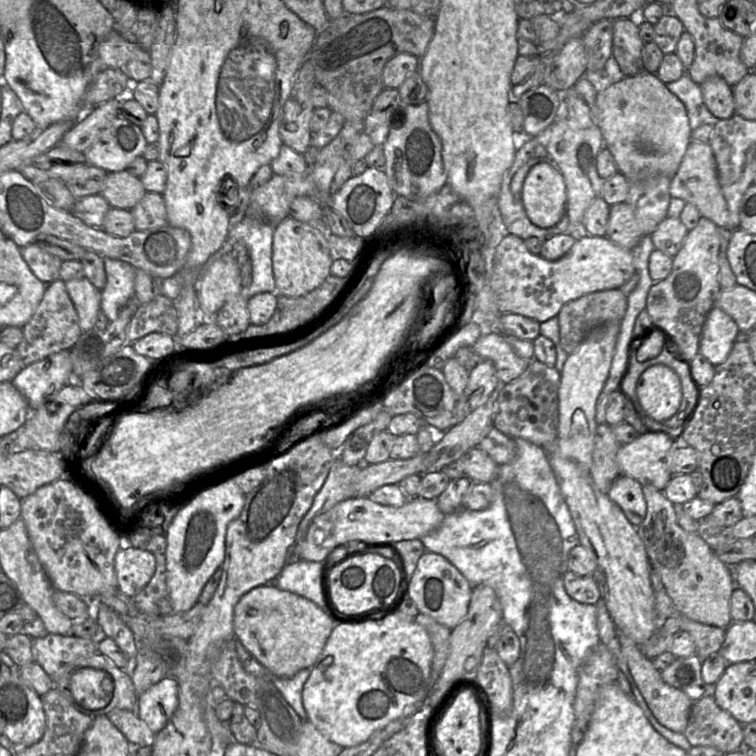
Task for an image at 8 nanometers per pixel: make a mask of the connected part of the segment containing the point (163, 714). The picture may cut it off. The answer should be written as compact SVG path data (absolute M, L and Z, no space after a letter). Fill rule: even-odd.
M165 676L148 690L138 695L136 714L143 720L152 735L162 730L178 707L179 685L175 677Z

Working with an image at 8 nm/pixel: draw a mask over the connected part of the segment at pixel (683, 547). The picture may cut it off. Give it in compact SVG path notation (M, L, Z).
M643 485L646 500L646 515L636 527L640 539L643 541L652 568L659 575L664 588L672 599L677 611L702 624L727 628L731 622L730 599L736 587L733 569L722 562L715 551L698 535L685 531L677 522L676 505L672 503L662 490L652 485Z

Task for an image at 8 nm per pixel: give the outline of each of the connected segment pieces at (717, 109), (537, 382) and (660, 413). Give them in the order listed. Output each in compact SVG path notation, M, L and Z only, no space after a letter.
M711 76L700 84L705 105L717 119L735 114L735 100L730 86L722 77Z
M534 358L522 375L500 386L501 390L496 401L494 428L506 436L522 438L540 447L556 442L560 387L558 370Z
M664 364L650 366L640 375L636 393L646 414L658 422L671 418L682 399L678 375Z

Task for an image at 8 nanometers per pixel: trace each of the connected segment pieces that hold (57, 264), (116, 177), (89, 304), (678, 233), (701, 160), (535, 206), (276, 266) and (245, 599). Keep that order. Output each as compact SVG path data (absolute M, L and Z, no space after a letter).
M36 243L21 247L21 254L40 281L47 283L60 279L59 271L63 261L57 256L46 252Z
M123 170L107 174L100 194L111 208L131 210L146 192L140 178Z
M85 277L66 281L65 286L77 311L81 331L93 329L101 306L101 291Z
M666 217L650 236L656 249L674 257L682 247L688 232L680 218Z
M690 141L680 166L672 178L670 194L673 198L694 204L701 216L710 219L718 227L729 226L728 206L720 187L715 157L709 144Z
M542 161L528 172L521 200L529 220L539 228L555 226L566 213L567 190L555 163Z
M290 216L275 228L272 245L272 268L278 295L298 297L319 287L330 275L330 256L325 221L320 225L300 222Z
M275 584L247 592L236 604L233 614L235 639L272 675L283 678L314 665L333 627L333 621L315 603Z

